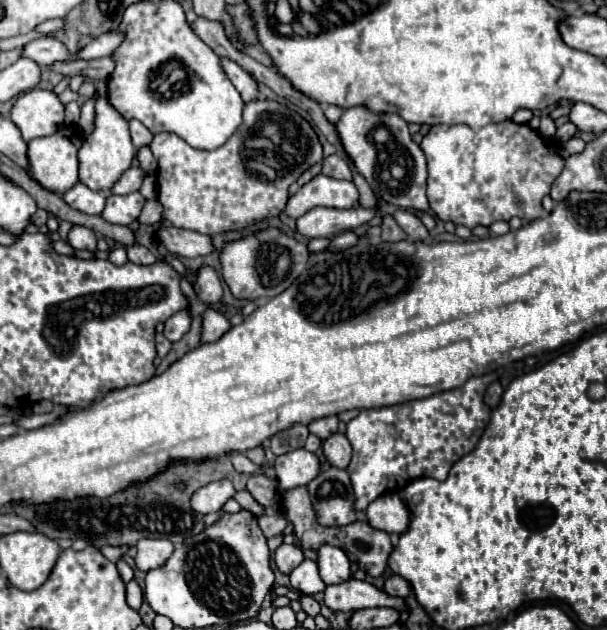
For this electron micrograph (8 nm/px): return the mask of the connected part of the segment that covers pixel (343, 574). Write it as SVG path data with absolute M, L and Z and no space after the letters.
M332 545L320 547L318 549L318 567L320 567L320 577L326 585L344 583L352 577L350 559L340 547L332 547Z

